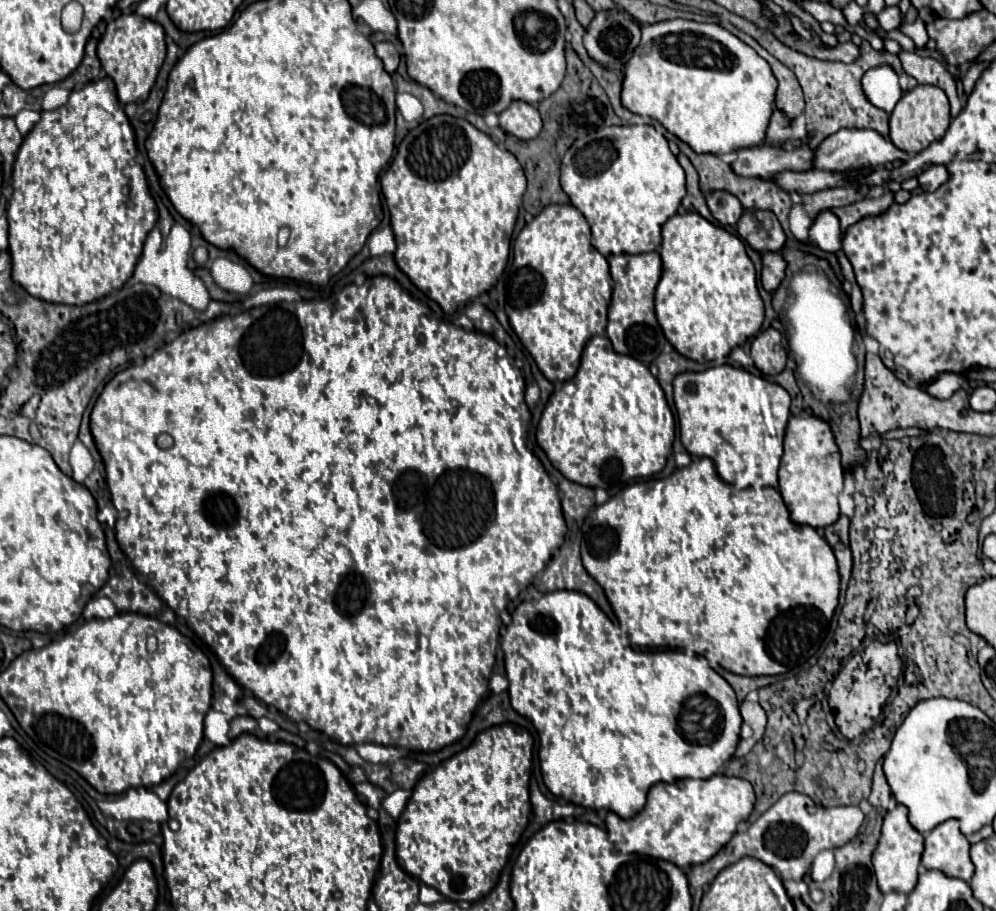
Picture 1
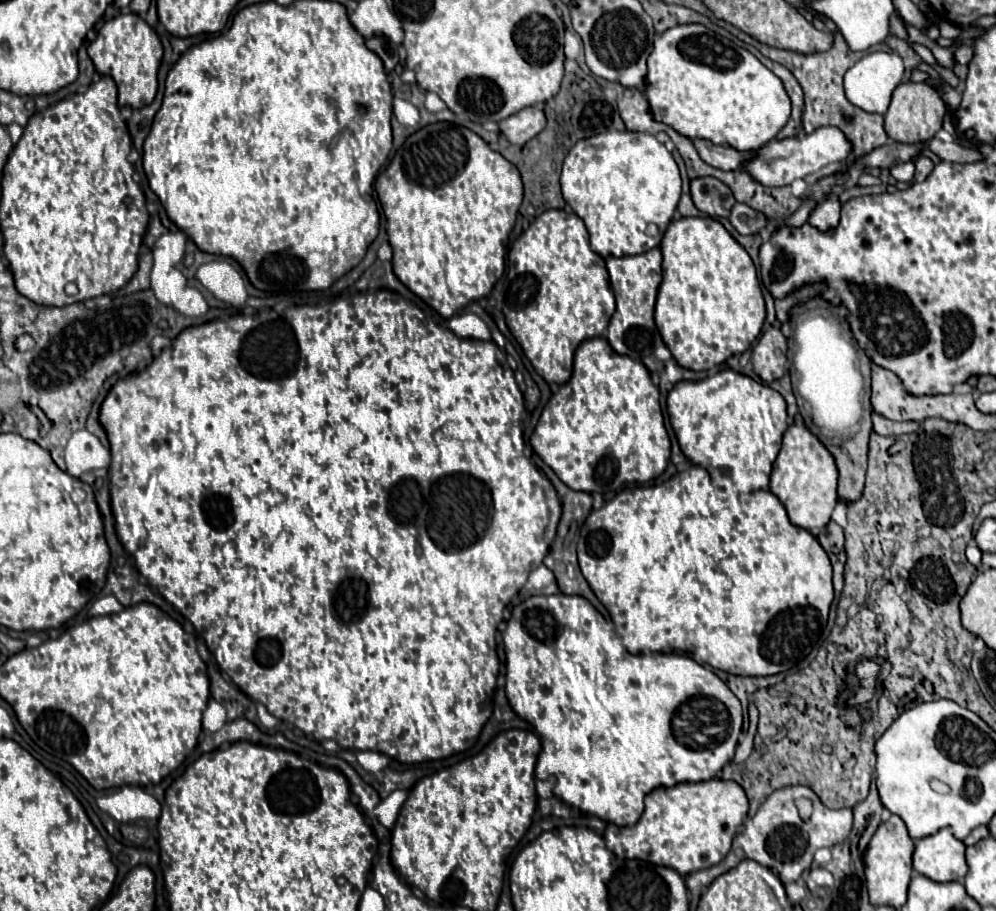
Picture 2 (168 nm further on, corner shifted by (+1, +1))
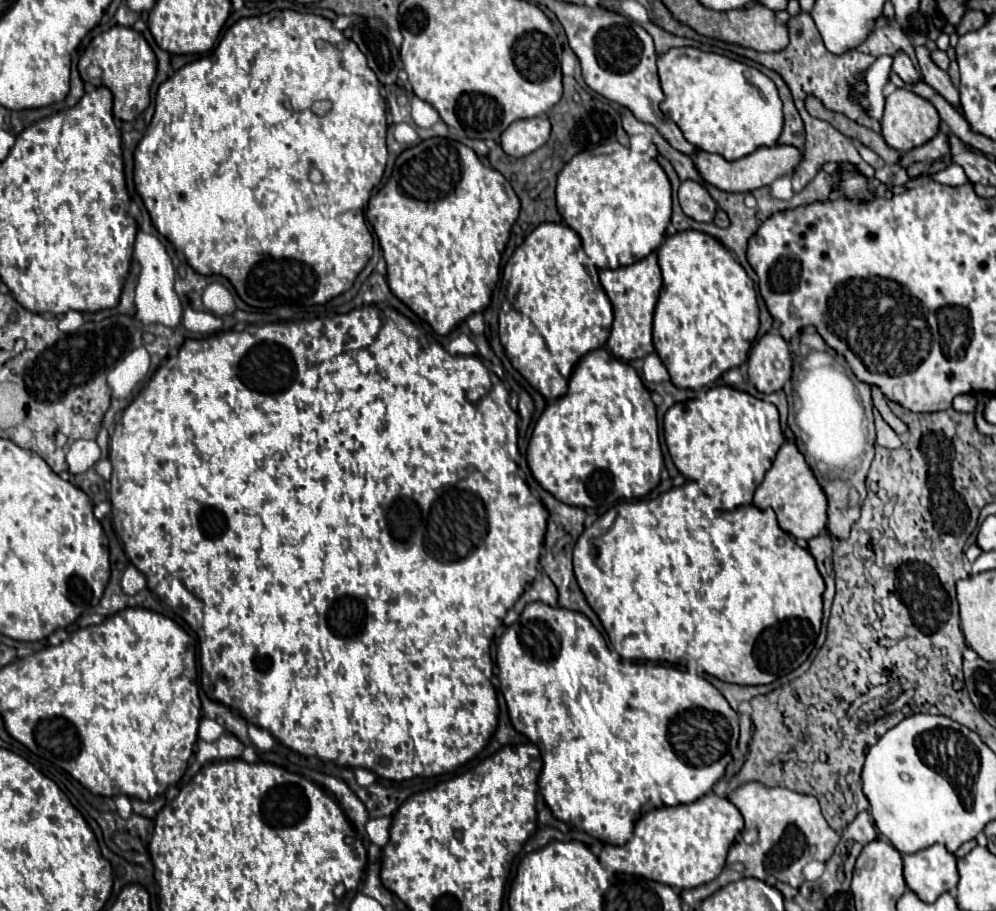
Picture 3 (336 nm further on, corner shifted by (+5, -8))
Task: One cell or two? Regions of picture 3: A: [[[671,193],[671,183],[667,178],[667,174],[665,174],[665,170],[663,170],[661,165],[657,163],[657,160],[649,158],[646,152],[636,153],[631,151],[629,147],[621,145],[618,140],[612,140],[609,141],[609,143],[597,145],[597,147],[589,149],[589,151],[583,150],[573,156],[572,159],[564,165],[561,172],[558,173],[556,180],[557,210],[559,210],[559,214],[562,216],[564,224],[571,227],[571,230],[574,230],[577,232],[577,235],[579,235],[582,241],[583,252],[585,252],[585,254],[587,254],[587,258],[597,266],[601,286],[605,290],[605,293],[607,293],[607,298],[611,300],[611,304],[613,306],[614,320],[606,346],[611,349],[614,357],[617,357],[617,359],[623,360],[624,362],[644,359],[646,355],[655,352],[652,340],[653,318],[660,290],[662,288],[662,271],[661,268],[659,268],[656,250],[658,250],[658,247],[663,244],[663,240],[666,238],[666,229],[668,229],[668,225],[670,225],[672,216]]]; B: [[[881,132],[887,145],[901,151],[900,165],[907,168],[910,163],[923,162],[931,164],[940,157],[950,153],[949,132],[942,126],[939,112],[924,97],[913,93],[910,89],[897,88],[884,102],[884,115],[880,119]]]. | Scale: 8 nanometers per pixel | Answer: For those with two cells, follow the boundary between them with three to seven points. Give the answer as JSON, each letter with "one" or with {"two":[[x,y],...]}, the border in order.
{"A":{"two":[[655,252],[649,252],[628,265],[613,269],[605,267],[598,270]]},"B":{"two":[[941,125],[929,140],[921,145],[914,146],[902,154]]}}

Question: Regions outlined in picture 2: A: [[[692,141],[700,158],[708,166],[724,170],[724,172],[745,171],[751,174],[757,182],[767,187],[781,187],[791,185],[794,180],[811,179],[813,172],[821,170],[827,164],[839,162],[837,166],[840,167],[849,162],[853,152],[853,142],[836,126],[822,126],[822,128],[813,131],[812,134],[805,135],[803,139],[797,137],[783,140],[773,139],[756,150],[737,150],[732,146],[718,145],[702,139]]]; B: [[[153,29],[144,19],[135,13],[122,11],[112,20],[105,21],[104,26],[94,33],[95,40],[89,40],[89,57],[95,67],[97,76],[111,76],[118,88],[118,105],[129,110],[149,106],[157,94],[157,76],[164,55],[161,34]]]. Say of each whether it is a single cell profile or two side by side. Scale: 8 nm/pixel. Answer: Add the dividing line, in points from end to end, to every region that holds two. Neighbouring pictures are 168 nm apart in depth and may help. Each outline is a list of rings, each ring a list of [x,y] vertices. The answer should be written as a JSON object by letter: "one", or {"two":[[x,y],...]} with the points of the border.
{"A":{"two":[[758,149],[756,156],[750,159],[742,169]]},"B":"one"}

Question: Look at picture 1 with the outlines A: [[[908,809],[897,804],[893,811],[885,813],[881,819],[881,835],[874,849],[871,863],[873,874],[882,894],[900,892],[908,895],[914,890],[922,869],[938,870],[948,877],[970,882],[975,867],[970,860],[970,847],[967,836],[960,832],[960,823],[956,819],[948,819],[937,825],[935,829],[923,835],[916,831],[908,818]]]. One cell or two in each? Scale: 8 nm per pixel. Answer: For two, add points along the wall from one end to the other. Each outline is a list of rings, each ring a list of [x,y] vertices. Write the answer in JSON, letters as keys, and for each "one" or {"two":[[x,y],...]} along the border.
{"A":{"two":[[924,835],[923,850],[920,856],[921,866]]}}

